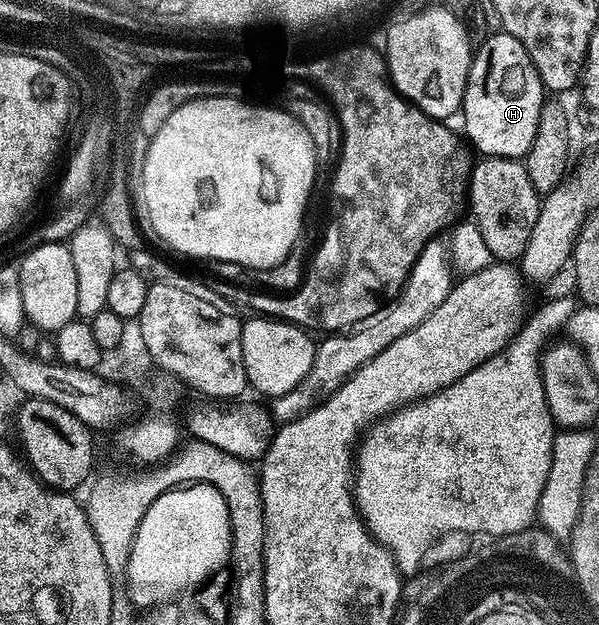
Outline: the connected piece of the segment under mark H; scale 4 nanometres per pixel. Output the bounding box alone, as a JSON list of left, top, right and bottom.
[462,31,545,158]

